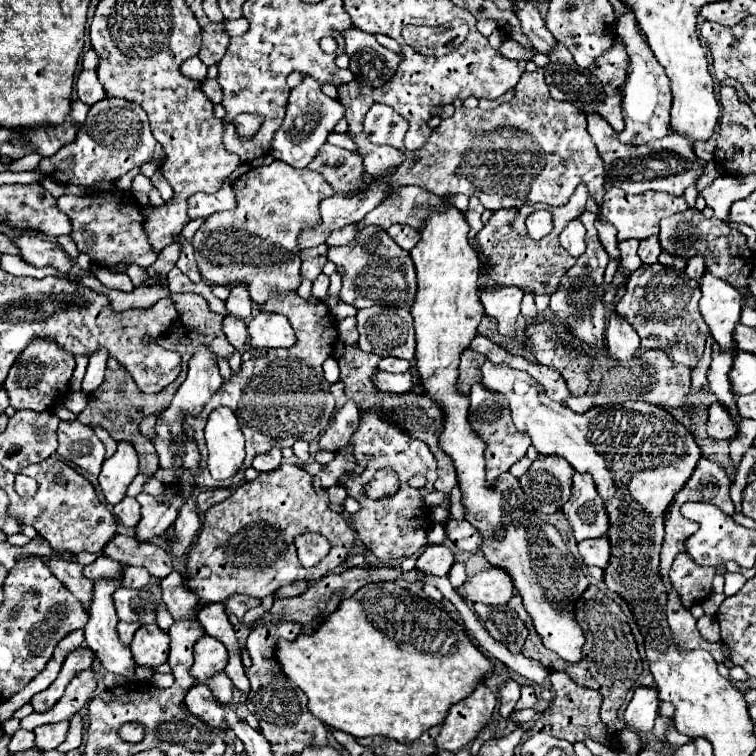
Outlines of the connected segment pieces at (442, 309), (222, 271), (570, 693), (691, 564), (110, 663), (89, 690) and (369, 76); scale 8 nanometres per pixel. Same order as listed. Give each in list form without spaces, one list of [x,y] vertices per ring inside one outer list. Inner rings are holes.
[[[446,204],[444,214],[432,212],[420,234],[420,242],[410,250],[418,280],[416,300],[410,308],[416,330],[416,370],[424,394],[444,414],[438,446],[452,458],[456,468],[464,516],[480,532],[480,550],[490,566],[502,568],[512,578],[514,590],[522,596],[524,610],[530,614],[542,644],[566,662],[580,662],[586,638],[576,622],[574,606],[590,582],[558,530],[544,522],[532,504],[526,502],[518,480],[511,473],[498,476],[492,484],[486,482],[486,446],[468,422],[470,398],[456,390],[460,356],[470,348],[484,316],[476,284],[480,262],[476,260],[476,252],[468,248],[468,224],[464,224],[464,214],[458,208]]]
[[[274,160],[268,166],[252,168],[248,174],[240,176],[234,184],[234,194],[238,200],[236,210],[218,212],[216,216],[210,216],[200,230],[196,232],[192,246],[196,254],[198,268],[202,272],[202,278],[208,284],[236,284],[236,282],[248,282],[252,300],[260,306],[268,302],[272,294],[286,294],[294,292],[300,282],[300,250],[296,248],[296,236],[302,228],[312,228],[320,224],[320,202],[328,196],[332,196],[332,188],[328,188],[328,182],[308,168],[292,168],[290,164]]]
[[[552,672],[550,674],[550,684],[552,684],[554,700],[540,714],[540,718],[534,722],[534,726],[524,732],[524,736],[532,736],[534,732],[544,732],[544,734],[550,734],[550,736],[562,736],[562,740],[568,740],[570,744],[584,742],[586,738],[592,738],[592,740],[604,744],[610,750],[620,748],[618,736],[614,732],[610,732],[606,728],[606,724],[602,724],[602,720],[600,720],[600,704],[602,704],[602,694],[600,692],[578,686],[564,672]]]
[[[680,552],[670,568],[670,582],[680,596],[684,608],[704,602],[712,594],[712,578],[716,568],[698,566],[686,552]]]
[[[100,580],[100,584],[94,582],[94,592],[92,592],[92,608],[90,608],[90,620],[84,628],[86,632],[86,646],[94,652],[94,656],[100,660],[100,666],[106,670],[106,672],[112,672],[116,676],[122,676],[126,680],[130,680],[134,676],[134,668],[136,668],[136,662],[132,658],[132,652],[130,652],[130,646],[120,642],[118,638],[118,630],[116,630],[116,624],[118,624],[118,616],[116,616],[116,610],[112,608],[112,592],[120,586],[120,580]]]
[[[90,666],[72,678],[72,682],[64,690],[64,696],[60,698],[60,702],[56,702],[54,708],[50,708],[44,714],[34,712],[22,720],[10,718],[2,724],[2,730],[4,734],[12,736],[16,730],[34,730],[36,726],[42,726],[42,724],[70,720],[94,696],[96,686],[98,686],[98,674],[96,674],[96,668]]]
[[[358,28],[344,30],[344,54],[350,56],[350,70],[356,80],[368,88],[386,84],[402,60],[400,54],[388,52],[372,34],[360,32]]]

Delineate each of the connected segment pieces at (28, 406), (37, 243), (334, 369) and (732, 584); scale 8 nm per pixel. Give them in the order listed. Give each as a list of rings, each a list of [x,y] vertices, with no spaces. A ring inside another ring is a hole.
[[[48,338],[32,340],[28,348],[16,358],[4,382],[6,392],[10,396],[10,404],[16,410],[36,410],[36,412],[48,410],[50,406],[54,406],[60,398],[68,394],[68,388],[70,388],[68,384],[70,384],[74,366],[76,366],[74,356],[62,346],[58,346],[56,342]]]
[[[24,234],[16,240],[22,260],[32,266],[52,266],[62,274],[68,274],[72,268],[72,258],[58,248],[56,242],[42,238],[40,234]]]
[[[328,358],[328,360],[324,362],[324,374],[326,374],[326,380],[328,380],[330,384],[338,382],[340,370],[338,370],[338,360],[336,360],[336,358]]]
[[[726,572],[726,586],[724,586],[724,594],[730,596],[730,594],[736,594],[742,586],[744,586],[746,578],[742,574],[732,574],[732,572]]]

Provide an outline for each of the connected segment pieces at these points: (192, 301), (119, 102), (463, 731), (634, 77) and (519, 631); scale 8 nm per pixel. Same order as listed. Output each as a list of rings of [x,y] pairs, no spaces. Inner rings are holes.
[[[172,294],[170,296],[176,304],[176,310],[178,310],[178,320],[164,332],[156,338],[156,344],[166,348],[166,350],[174,350],[174,352],[180,352],[182,356],[182,362],[188,362],[192,358],[192,354],[196,352],[196,348],[200,344],[208,344],[216,356],[224,356],[224,358],[230,358],[234,354],[234,346],[226,340],[224,332],[222,332],[222,316],[212,312],[208,308],[208,302],[200,296],[200,294]]]
[[[104,98],[90,108],[88,118],[80,126],[76,140],[70,146],[60,148],[54,156],[42,158],[38,168],[46,176],[62,184],[92,186],[100,180],[114,182],[132,168],[140,168],[142,164],[150,162],[154,146],[156,140],[150,132],[148,116],[140,104],[124,98]]]
[[[480,684],[468,700],[462,700],[460,704],[452,706],[452,712],[448,712],[448,720],[444,720],[440,728],[440,736],[436,738],[436,748],[458,752],[466,748],[478,732],[488,724],[492,718],[496,706],[496,696]]]
[[[632,10],[618,20],[616,34],[624,40],[630,56],[630,72],[622,88],[622,110],[626,128],[618,134],[618,140],[628,146],[642,146],[654,138],[664,138],[668,134],[670,104],[672,104],[670,80],[664,68],[660,68],[660,64],[652,56],[652,50],[648,48],[646,40],[640,36],[640,30],[636,28],[636,16],[632,16]]]
[[[476,602],[472,606],[472,610],[476,612],[476,616],[480,618],[480,622],[486,626],[488,634],[502,642],[512,654],[520,654],[524,640],[528,638],[528,630],[524,628],[522,620],[518,618],[518,614],[504,606],[486,606]]]

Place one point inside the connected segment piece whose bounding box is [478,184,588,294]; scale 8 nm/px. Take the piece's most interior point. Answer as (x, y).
(535, 265)

